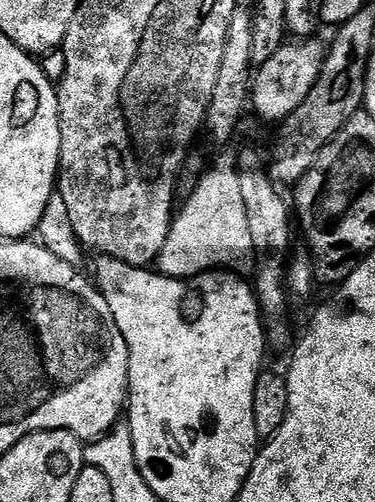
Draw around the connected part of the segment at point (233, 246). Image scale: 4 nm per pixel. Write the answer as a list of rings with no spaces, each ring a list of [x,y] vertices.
[[[225,160],[204,173],[198,179],[196,188],[184,197],[185,205],[180,205],[174,215],[173,224],[169,227],[167,242],[163,242],[163,250],[155,261],[156,271],[162,276],[170,276],[176,280],[187,280],[190,276],[198,276],[201,272],[210,270],[241,270],[254,263],[254,254],[251,242],[250,227],[247,226],[246,207],[243,204],[236,167]]]

